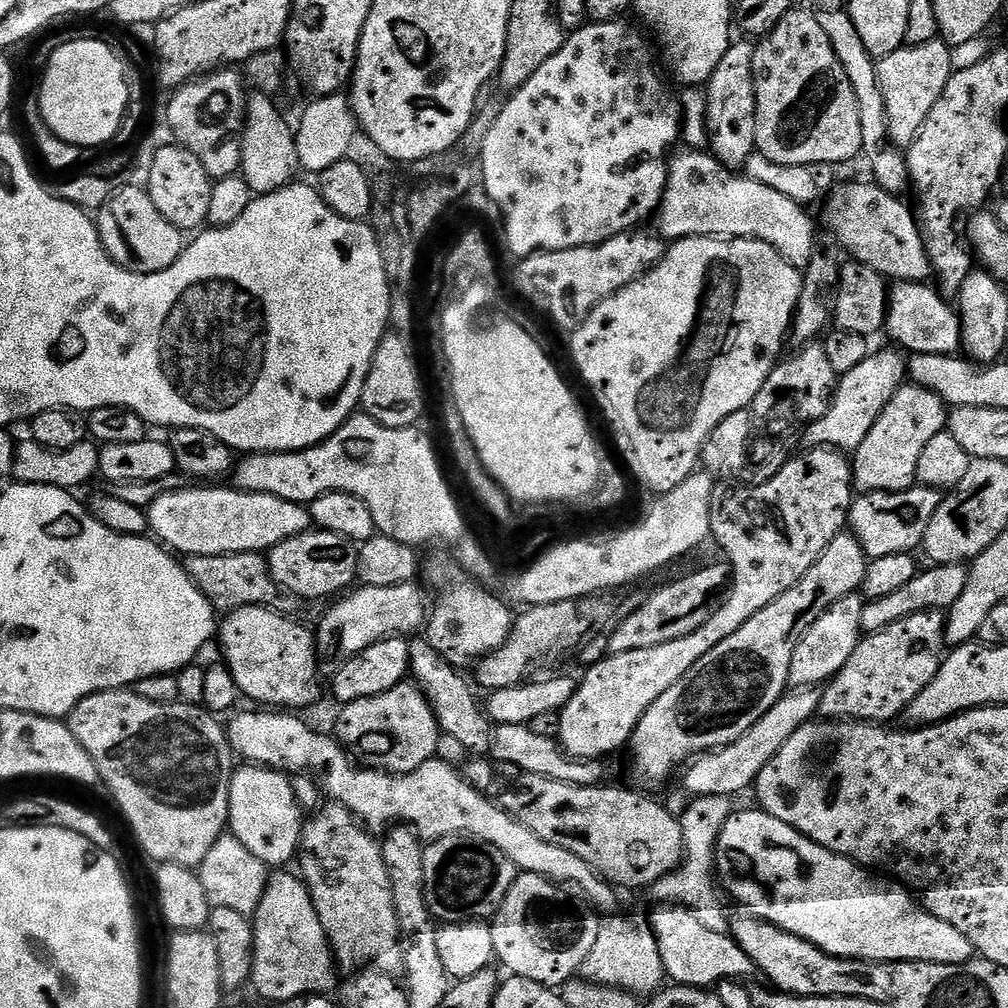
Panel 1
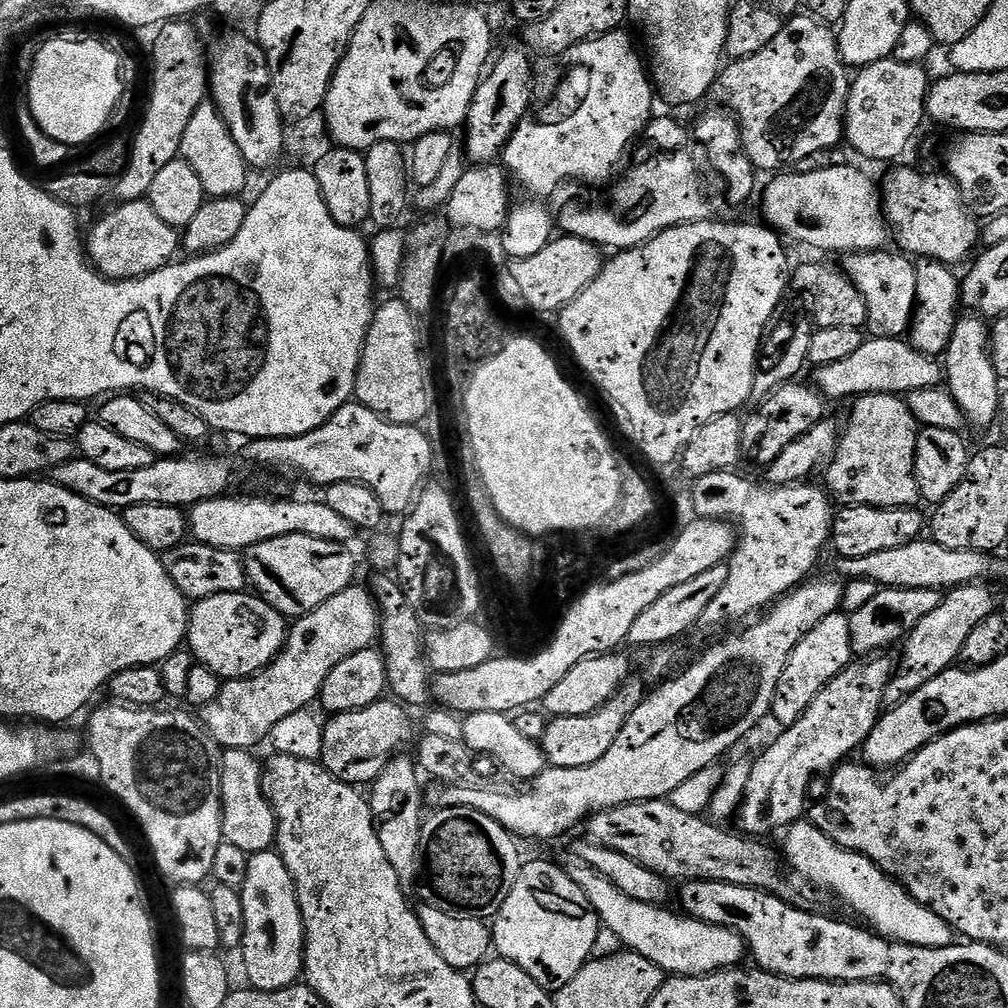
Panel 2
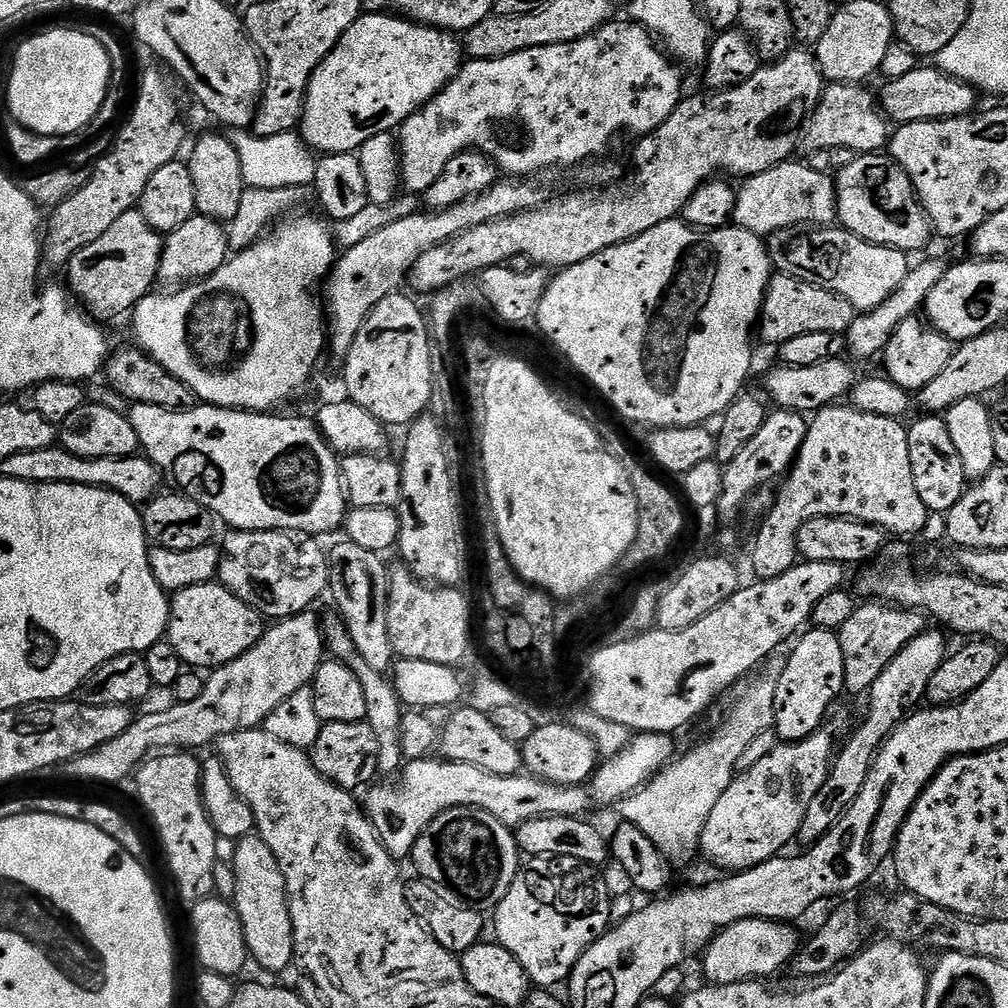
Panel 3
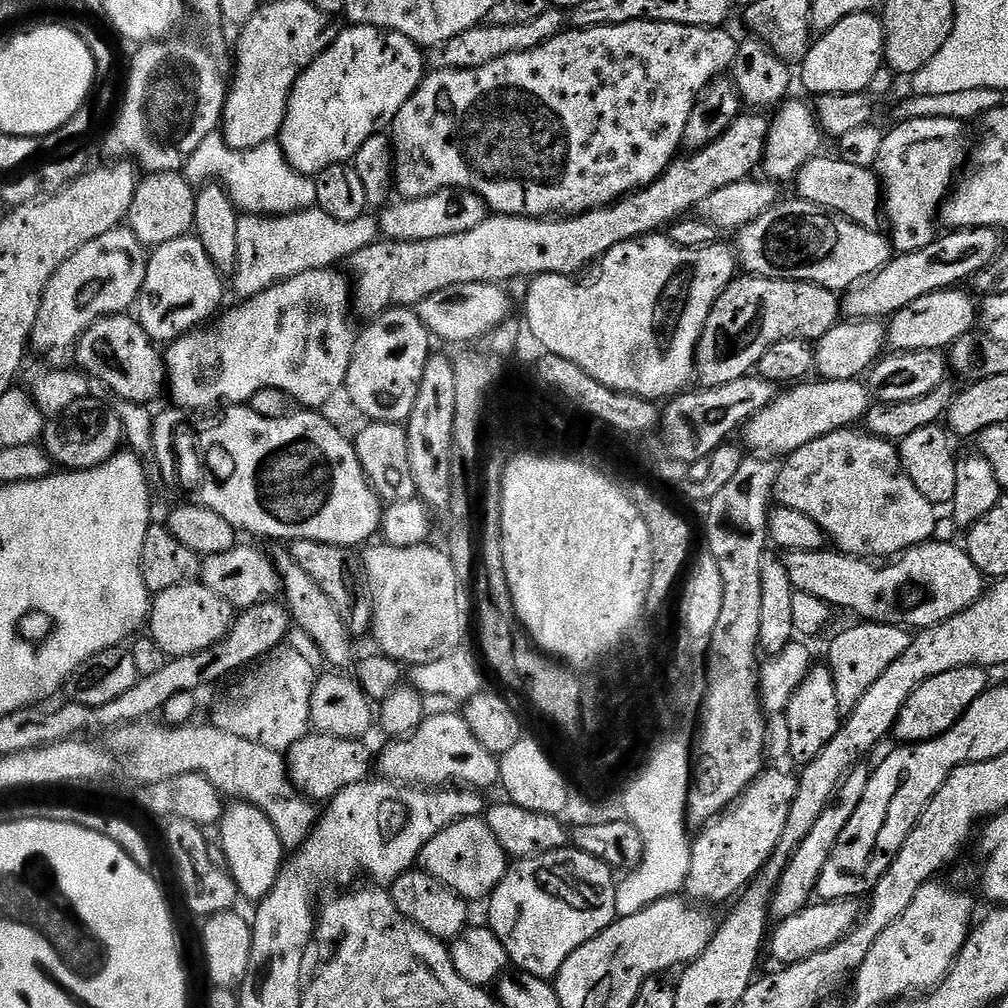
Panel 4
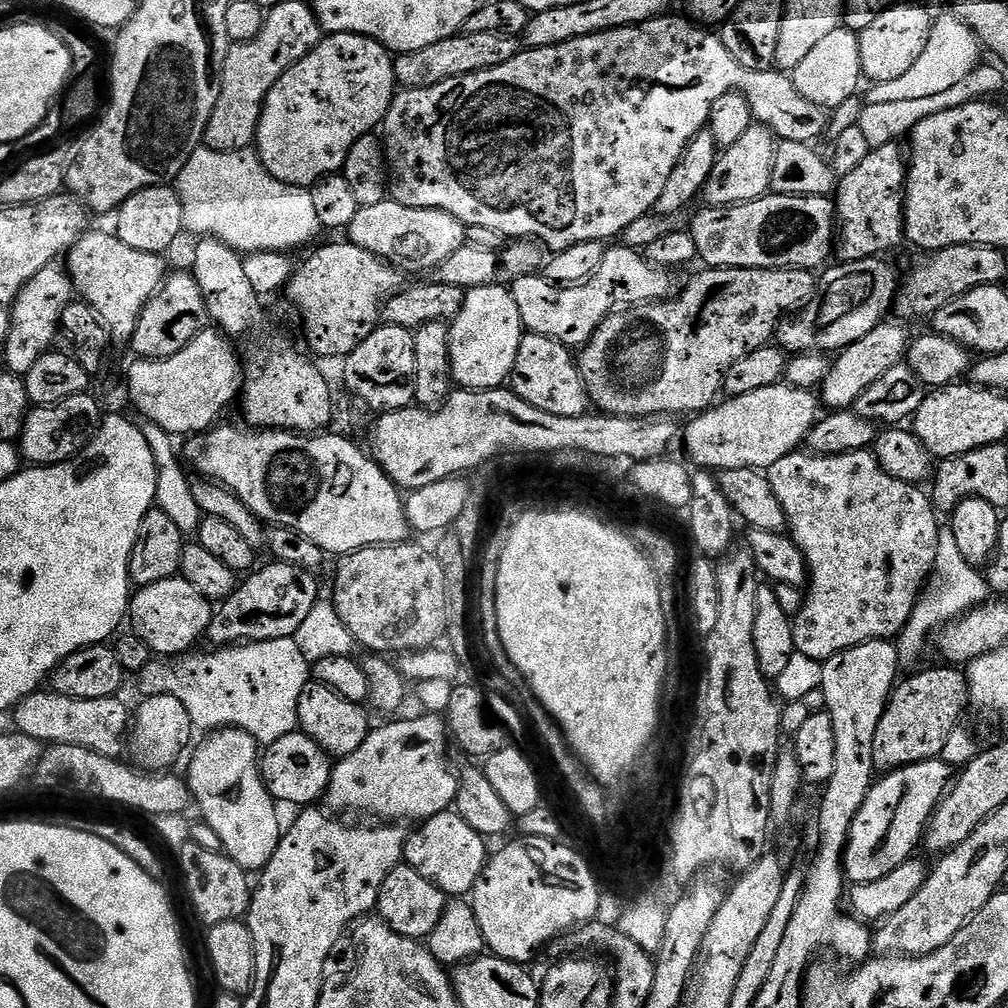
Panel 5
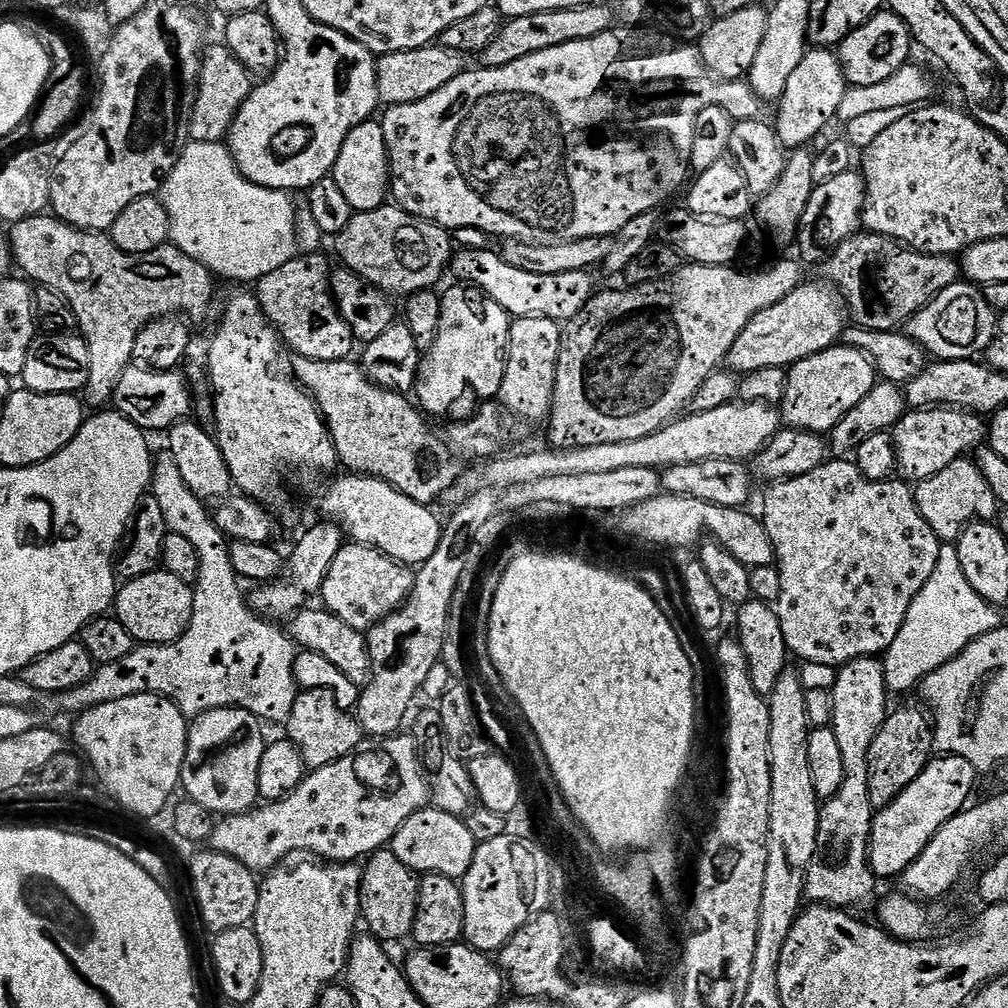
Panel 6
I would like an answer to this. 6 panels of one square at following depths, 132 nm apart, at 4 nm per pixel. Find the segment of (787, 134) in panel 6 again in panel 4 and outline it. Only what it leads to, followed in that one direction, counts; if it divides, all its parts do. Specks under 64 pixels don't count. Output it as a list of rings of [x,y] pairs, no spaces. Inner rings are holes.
[[[875,11],[855,12],[811,41],[806,58],[799,65],[798,80],[813,97],[826,94],[867,93],[874,74],[884,63],[884,22]]]

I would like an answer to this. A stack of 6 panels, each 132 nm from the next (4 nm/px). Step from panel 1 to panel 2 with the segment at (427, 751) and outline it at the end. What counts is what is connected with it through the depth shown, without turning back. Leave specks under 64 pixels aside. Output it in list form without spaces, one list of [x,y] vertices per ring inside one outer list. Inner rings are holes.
[[[381,698],[362,710],[335,713],[329,719],[332,721],[324,724],[322,738],[320,760],[327,772],[353,786],[371,785],[412,736],[412,724],[404,711],[403,703],[392,698]]]

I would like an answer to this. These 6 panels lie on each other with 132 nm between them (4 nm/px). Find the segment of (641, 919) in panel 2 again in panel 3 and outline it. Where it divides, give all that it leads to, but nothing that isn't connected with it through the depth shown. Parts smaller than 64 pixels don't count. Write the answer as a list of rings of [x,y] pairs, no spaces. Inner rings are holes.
[[[743,920],[718,932],[702,953],[704,976],[709,985],[739,980],[764,980],[787,965],[798,951],[795,927],[774,920]]]

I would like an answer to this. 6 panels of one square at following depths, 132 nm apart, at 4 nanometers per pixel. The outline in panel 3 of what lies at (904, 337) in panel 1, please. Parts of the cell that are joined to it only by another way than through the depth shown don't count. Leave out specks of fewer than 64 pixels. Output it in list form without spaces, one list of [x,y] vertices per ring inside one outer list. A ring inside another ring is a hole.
[[[812,226],[807,230],[801,230],[799,227],[783,228],[773,232],[767,237],[768,257],[772,263],[773,269],[779,275],[793,276],[802,282],[810,282],[846,298],[856,307],[857,313],[873,312],[894,290],[898,290],[904,285],[906,274],[910,271],[909,253],[900,252],[897,248],[887,248],[871,244],[865,240],[859,240],[852,232],[846,231],[843,226]]]

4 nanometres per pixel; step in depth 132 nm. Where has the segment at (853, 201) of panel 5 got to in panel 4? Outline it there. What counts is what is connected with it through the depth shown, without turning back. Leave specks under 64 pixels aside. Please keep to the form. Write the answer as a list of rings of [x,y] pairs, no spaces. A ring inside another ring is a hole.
[[[914,118],[899,122],[895,127],[883,133],[884,141],[874,171],[882,185],[886,224],[892,227],[890,243],[897,253],[913,252],[930,246],[930,242],[936,240],[940,205],[952,191],[954,178],[961,175],[969,159],[970,140],[968,144],[963,120]]]

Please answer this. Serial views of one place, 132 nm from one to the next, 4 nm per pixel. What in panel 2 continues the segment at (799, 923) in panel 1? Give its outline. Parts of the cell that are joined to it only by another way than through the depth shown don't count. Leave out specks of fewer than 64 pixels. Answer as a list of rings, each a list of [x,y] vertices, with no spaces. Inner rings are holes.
[[[804,823],[790,824],[783,833],[785,836],[782,855],[793,873],[803,874],[817,889],[829,888],[850,911],[861,916],[861,921],[868,920],[864,922],[877,936],[923,948],[945,948],[954,943],[952,925],[938,914],[934,914],[934,910],[918,903],[897,880],[887,876],[870,857],[863,852],[850,852],[841,848],[836,841],[829,838],[823,827],[816,825],[815,828],[812,824]]]

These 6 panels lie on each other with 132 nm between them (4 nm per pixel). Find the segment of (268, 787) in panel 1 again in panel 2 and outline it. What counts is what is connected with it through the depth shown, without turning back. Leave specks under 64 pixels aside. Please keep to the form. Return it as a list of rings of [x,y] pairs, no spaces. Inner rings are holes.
[[[226,748],[220,753],[220,805],[224,842],[244,853],[267,852],[276,843],[276,815],[264,793],[264,768],[247,748]]]

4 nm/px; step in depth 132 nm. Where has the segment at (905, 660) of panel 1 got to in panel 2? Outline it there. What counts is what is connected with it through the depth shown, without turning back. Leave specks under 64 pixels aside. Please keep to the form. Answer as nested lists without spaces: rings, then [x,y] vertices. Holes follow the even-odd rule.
[[[887,655],[860,658],[846,665],[842,674],[838,674],[838,678],[830,681],[822,690],[822,694],[818,694],[818,698],[814,698],[814,702],[806,706],[806,714],[802,714],[798,722],[787,725],[781,731],[784,733],[760,757],[752,760],[750,780],[746,782],[744,800],[738,809],[738,820],[740,816],[740,824],[745,828],[743,829],[745,833],[756,838],[764,838],[767,837],[764,836],[767,832],[778,831],[779,833],[787,829],[788,825],[797,823],[803,817],[800,815],[803,814],[804,807],[808,804],[808,787],[811,786],[812,779],[822,775],[823,772],[828,774],[839,768],[845,763],[846,758],[851,757],[848,755],[855,748],[856,751],[863,749],[870,730],[874,730],[874,726],[880,721],[882,709],[886,704],[884,692],[892,680],[894,664],[893,661],[891,664],[884,656]]]

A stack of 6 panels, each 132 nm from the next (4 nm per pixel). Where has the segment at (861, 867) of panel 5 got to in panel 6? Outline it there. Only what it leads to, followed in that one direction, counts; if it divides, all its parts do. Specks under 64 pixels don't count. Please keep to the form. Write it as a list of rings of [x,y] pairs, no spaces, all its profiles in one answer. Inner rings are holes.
[[[947,754],[929,759],[922,774],[918,774],[918,778],[914,778],[914,782],[910,782],[910,786],[890,802],[890,806],[879,809],[872,817],[868,864],[876,877],[899,878],[906,866],[910,866],[910,862],[930,846],[930,838],[934,838],[950,818],[969,807],[976,779],[976,767],[970,762]]]

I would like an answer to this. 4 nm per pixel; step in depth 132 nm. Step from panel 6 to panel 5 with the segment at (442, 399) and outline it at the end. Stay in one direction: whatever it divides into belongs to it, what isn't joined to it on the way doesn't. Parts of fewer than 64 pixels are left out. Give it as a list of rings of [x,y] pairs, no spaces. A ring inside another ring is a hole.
[[[491,284],[467,289],[462,310],[458,310],[456,317],[450,321],[450,370],[453,381],[461,389],[473,392],[505,387],[514,370],[518,346],[525,331],[511,287]]]

